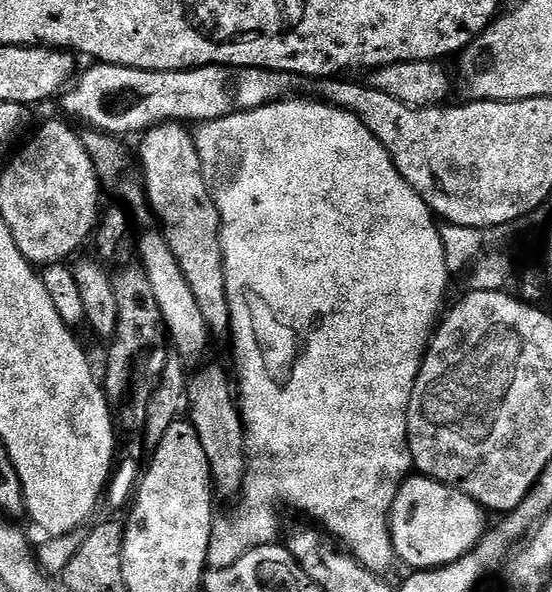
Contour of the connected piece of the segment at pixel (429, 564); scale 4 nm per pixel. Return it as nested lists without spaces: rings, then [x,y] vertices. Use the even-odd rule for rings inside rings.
[[[408,477],[407,481],[403,483],[403,487],[397,492],[391,509],[391,538],[395,542],[398,561],[412,566],[410,568],[412,571],[422,572],[438,570],[440,566],[448,566],[461,560],[482,540],[488,529],[489,522],[486,522],[483,517],[485,517],[483,507],[469,496],[465,496],[465,492],[441,484],[432,478]]]

